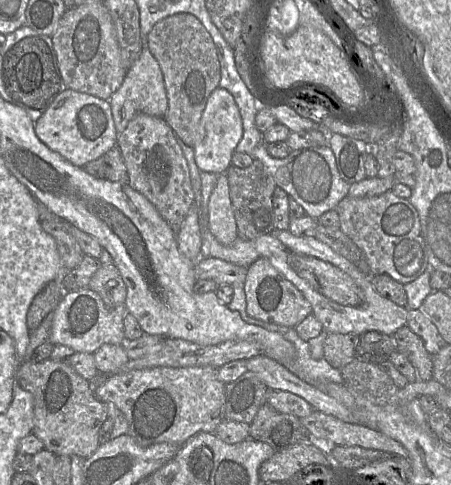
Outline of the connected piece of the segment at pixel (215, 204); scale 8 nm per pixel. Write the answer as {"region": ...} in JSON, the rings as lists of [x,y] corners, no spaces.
{"region":[[[226,174],[217,176],[216,185],[209,198],[208,227],[222,245],[231,245],[238,238]]]}

